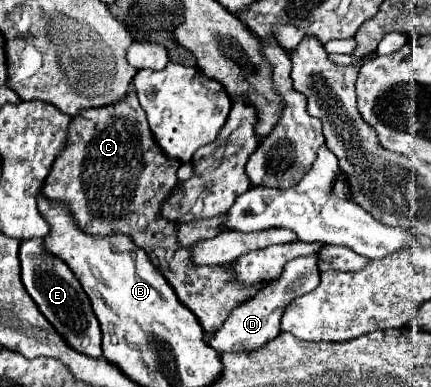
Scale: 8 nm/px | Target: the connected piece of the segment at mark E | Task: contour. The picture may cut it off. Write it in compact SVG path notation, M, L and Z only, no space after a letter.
M29 239L29 241L21 241L19 247L21 279L27 293L37 303L39 311L47 317L47 321L63 335L63 339L75 351L85 353L89 357L101 357L101 329L85 291L81 289L73 271L61 259L45 253L41 245L43 245L41 239Z

